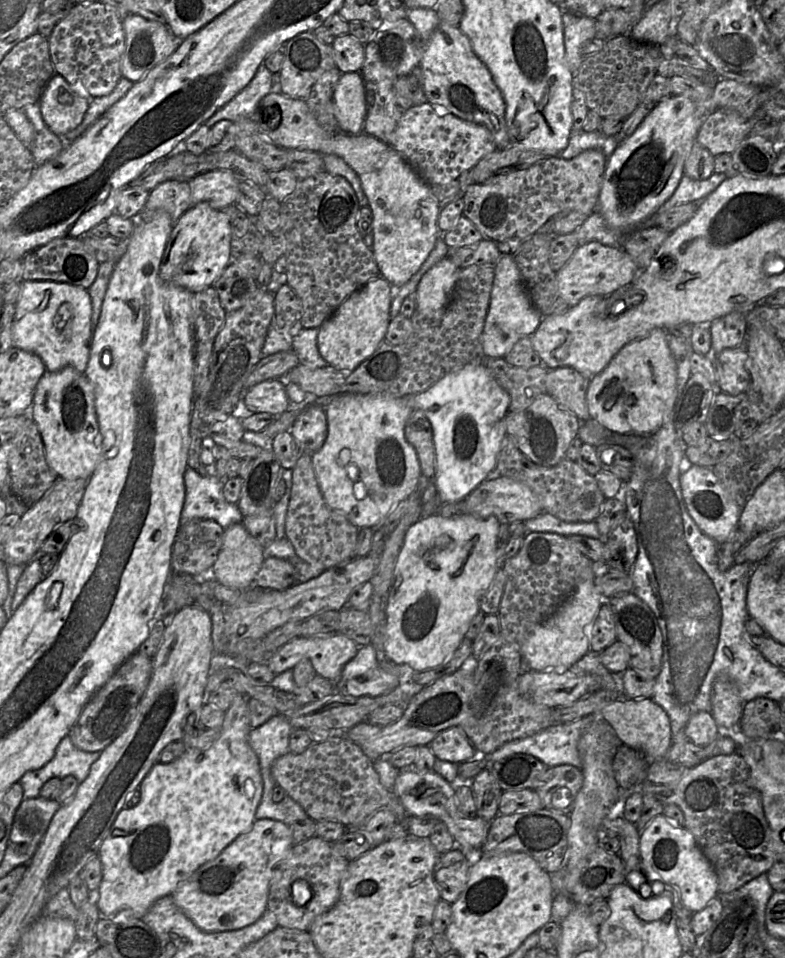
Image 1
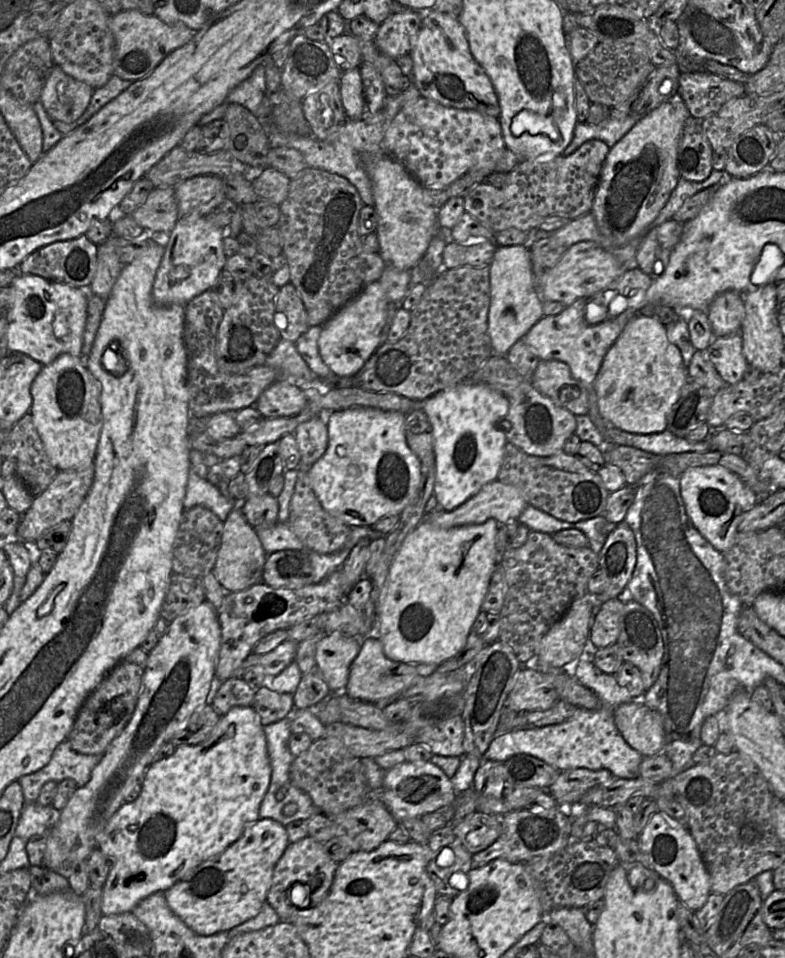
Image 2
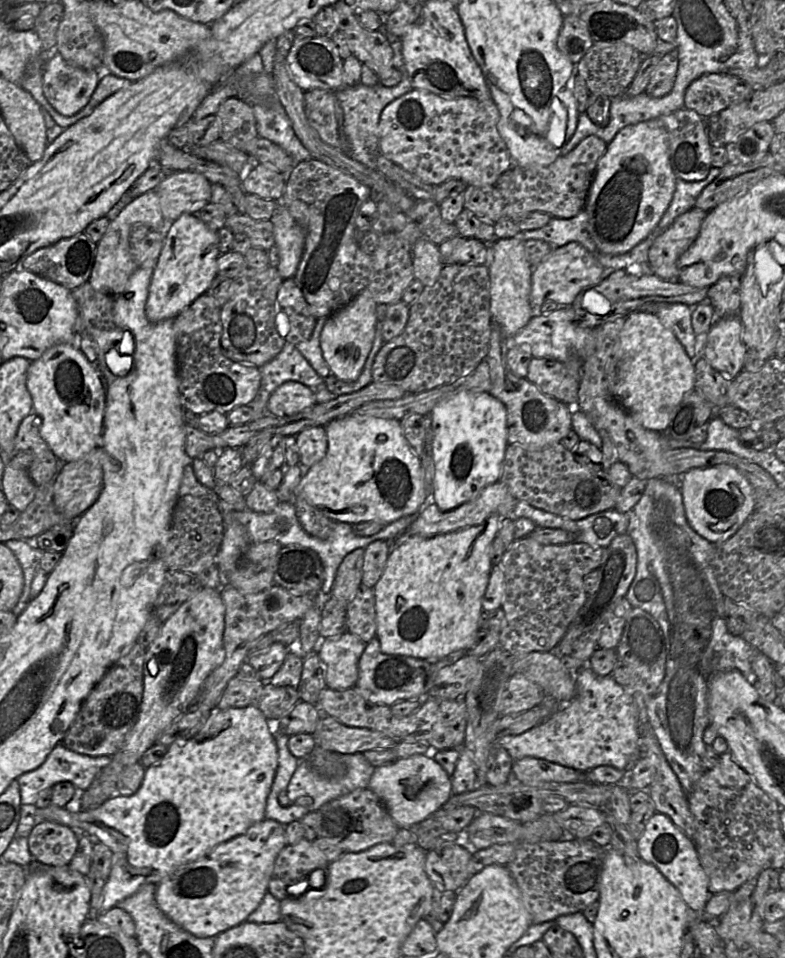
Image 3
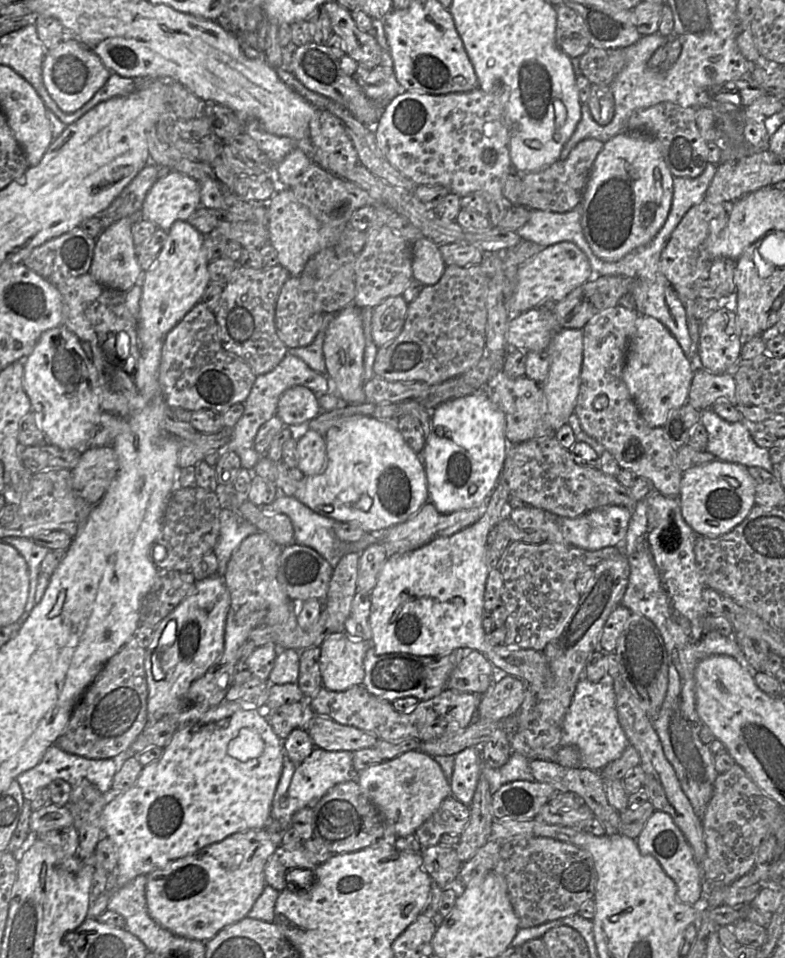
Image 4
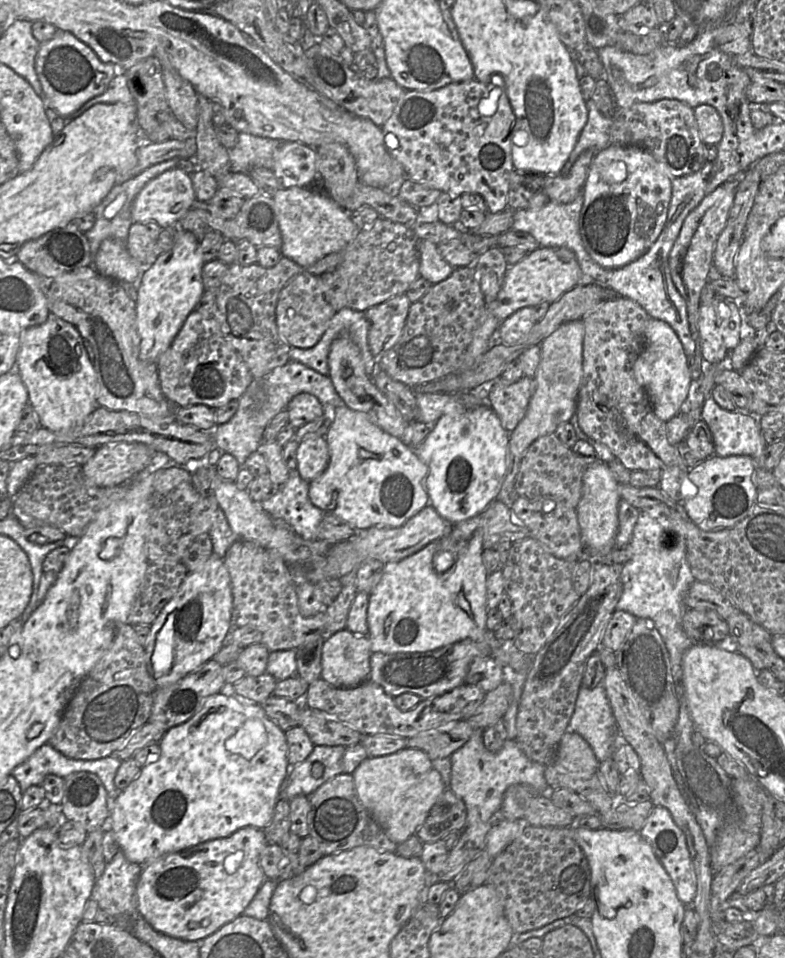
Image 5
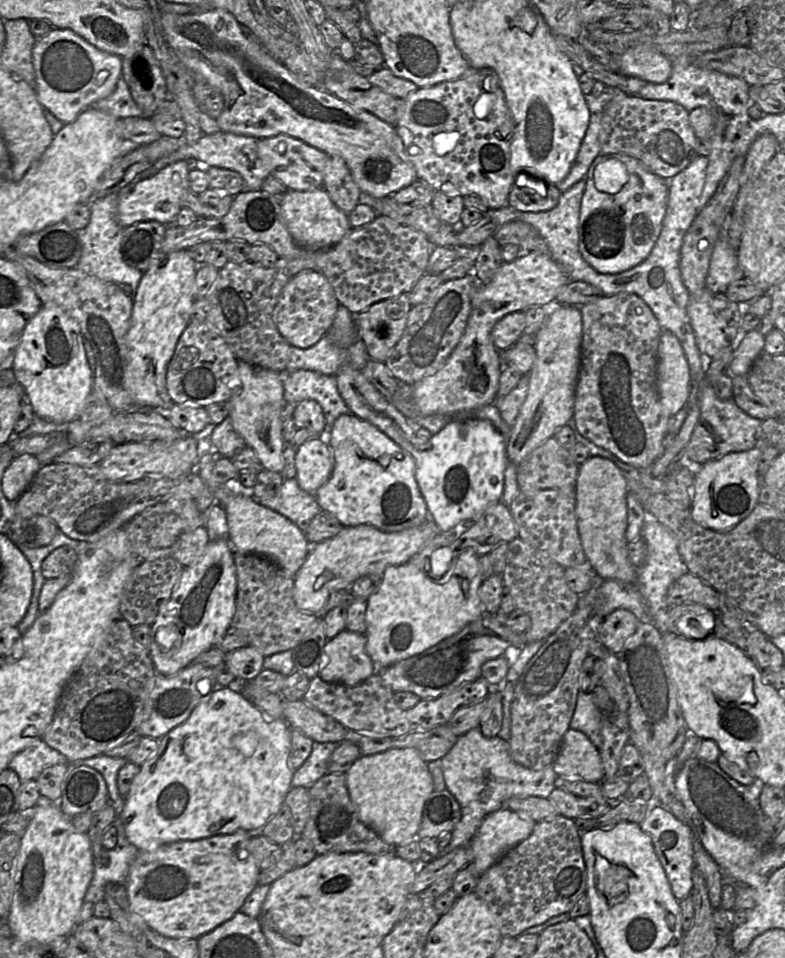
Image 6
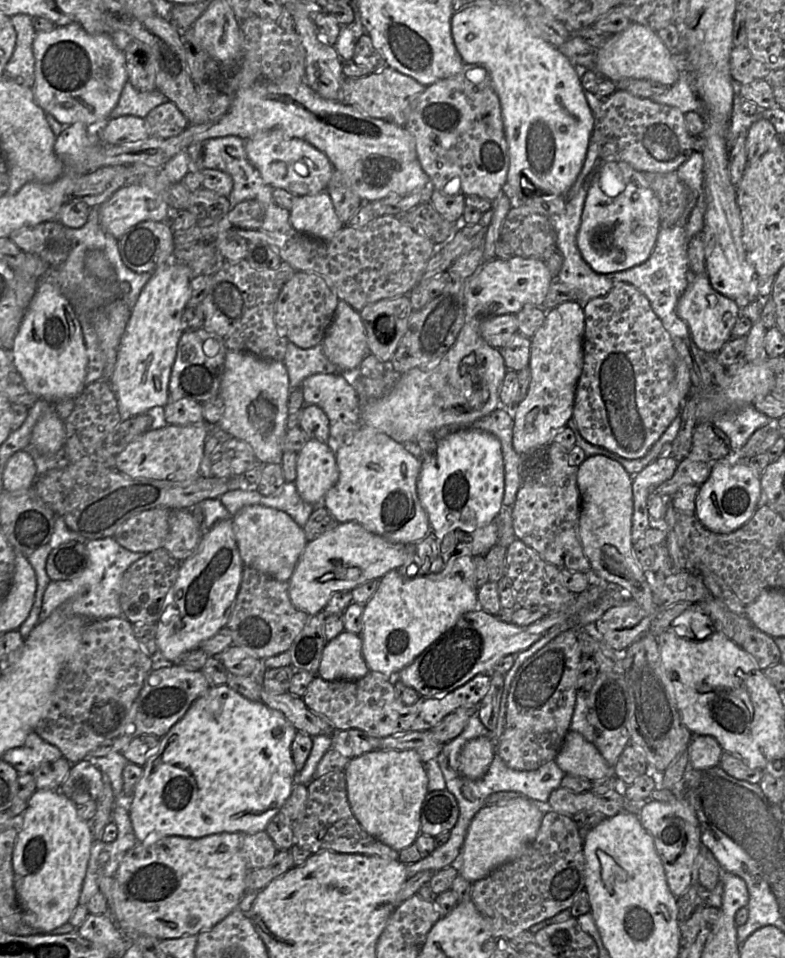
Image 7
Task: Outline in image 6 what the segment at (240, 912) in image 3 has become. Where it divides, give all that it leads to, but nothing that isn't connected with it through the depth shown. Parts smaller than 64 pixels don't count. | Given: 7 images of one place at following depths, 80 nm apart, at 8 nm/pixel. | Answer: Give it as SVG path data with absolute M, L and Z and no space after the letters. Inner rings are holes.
M238 830L230 834L215 835L198 840L182 840L169 844L160 845L147 851L139 851L134 861L131 863L127 881L125 884L128 896L129 906L133 912L140 915L151 930L159 933L162 936L169 938L191 938L198 939L216 927L232 918L241 908L246 897L258 885L258 876L260 869L255 863L255 860L248 850L251 832L246 830Z

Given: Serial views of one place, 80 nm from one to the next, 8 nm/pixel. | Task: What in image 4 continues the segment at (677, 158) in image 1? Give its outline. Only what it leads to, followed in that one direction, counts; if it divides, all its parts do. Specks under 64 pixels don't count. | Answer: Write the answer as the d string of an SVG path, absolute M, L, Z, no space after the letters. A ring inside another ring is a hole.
M626 131L606 142L594 161L583 193L581 225L593 253L602 260L616 262L648 244L669 214L673 178L659 141L651 135Z

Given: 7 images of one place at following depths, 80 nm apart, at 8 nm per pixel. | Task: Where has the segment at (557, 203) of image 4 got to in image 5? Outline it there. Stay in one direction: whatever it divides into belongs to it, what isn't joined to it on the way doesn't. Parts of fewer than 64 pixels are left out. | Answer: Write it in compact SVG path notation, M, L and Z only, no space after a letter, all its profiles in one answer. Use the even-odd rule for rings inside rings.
M587 150L582 152L566 175L544 175L543 192L550 202L566 204L572 202L581 192L588 175L595 152Z

